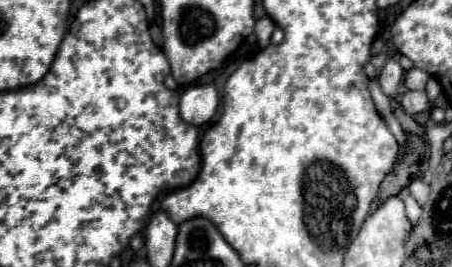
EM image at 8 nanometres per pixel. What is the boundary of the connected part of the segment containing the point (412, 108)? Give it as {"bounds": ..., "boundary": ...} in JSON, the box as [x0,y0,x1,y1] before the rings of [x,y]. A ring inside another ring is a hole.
{"bounds":[400,91,430,115],"boundary":[[[408,91],[406,95],[402,95],[400,99],[400,105],[406,113],[410,115],[416,115],[416,113],[422,113],[430,107],[430,101],[426,97],[426,91]]]}

